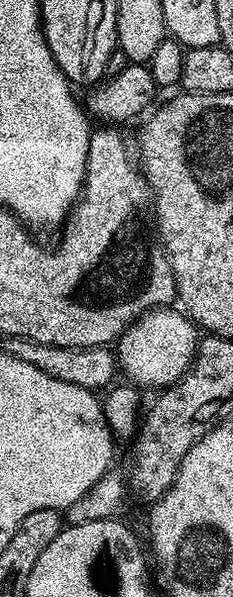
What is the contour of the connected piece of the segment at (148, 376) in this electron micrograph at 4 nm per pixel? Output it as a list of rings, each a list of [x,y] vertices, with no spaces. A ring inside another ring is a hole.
[[[172,306],[150,308],[121,334],[118,341],[118,364],[133,385],[141,389],[163,390],[181,380],[196,359],[197,325],[183,311]]]

